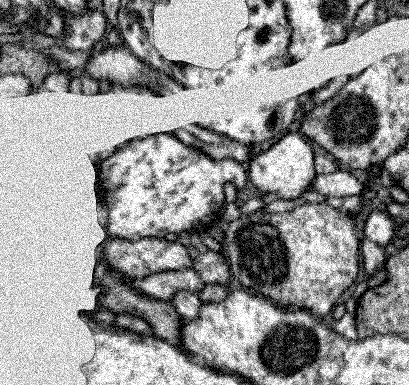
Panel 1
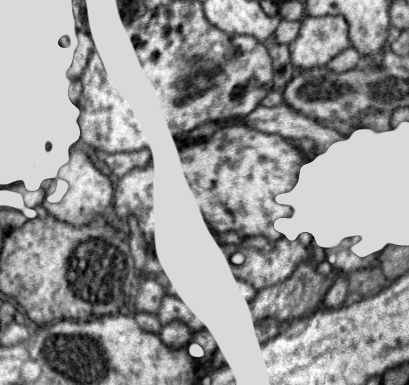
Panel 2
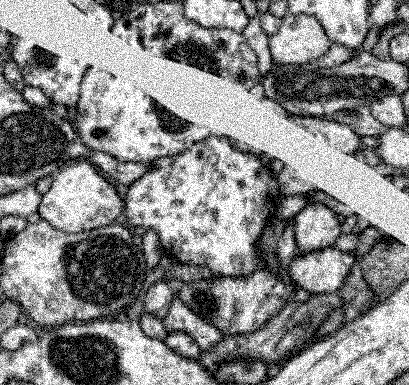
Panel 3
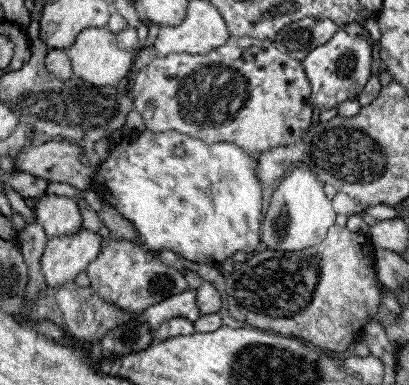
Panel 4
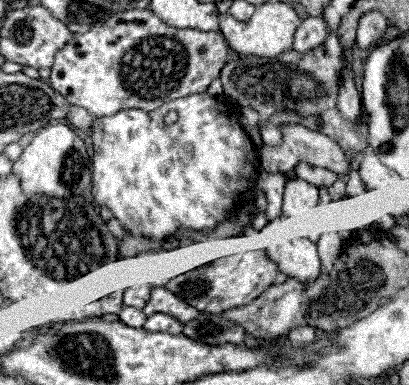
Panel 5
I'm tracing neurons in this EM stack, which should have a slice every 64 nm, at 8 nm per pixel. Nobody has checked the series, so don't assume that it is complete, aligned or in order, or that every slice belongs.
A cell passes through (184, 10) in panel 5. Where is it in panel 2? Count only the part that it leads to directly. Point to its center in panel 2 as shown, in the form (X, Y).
(229, 9)

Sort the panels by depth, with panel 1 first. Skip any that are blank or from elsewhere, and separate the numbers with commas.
1, 2, 3, 4, 5

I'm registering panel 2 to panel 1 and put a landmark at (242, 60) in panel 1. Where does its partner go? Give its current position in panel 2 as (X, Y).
(120, 110)

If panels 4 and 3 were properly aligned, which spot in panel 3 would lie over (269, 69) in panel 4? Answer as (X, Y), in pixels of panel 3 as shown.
(144, 36)

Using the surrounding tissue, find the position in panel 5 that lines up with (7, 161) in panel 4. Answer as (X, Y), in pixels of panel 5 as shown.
(342, 158)

